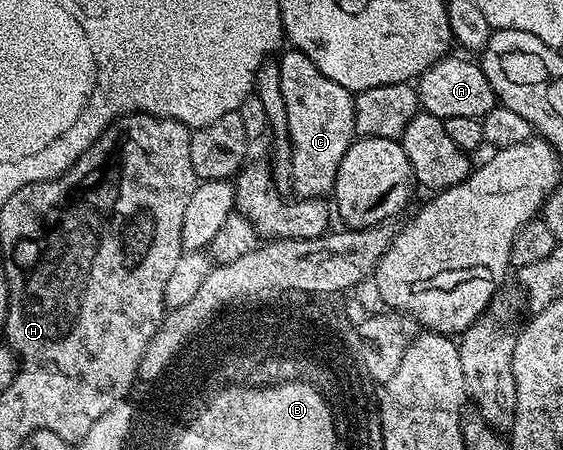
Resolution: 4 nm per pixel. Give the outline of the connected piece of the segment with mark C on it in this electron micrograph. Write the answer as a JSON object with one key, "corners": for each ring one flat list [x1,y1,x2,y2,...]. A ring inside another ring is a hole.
{"corners":[[284,51,276,76,282,82,283,103,287,107,290,186,298,199,326,199,333,192,340,161,344,161,344,153,356,138,354,95,344,85,324,77,303,51]]}

